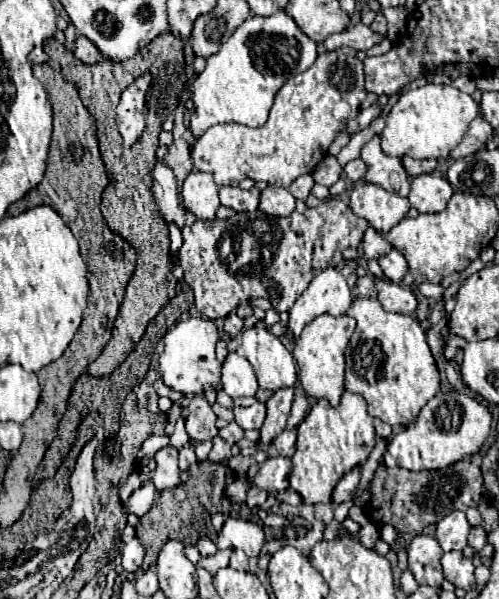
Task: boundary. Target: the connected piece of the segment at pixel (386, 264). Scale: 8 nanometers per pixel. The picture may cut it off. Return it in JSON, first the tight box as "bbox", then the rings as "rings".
{"bbox":[378,249,408,283],"rings":[[[392,249],[384,257],[380,257],[378,263],[380,263],[382,271],[384,271],[384,277],[388,277],[394,283],[400,283],[402,277],[404,277],[404,273],[408,271],[408,263],[406,263],[404,255],[398,249]]]}

